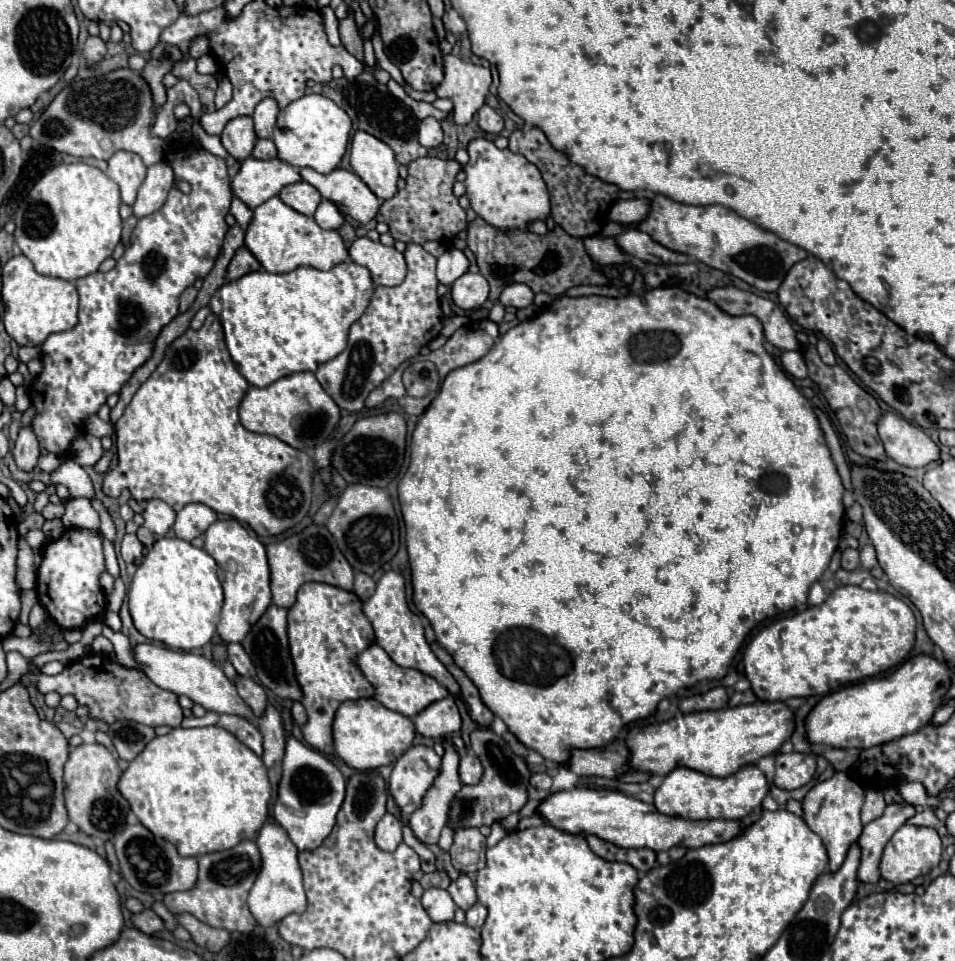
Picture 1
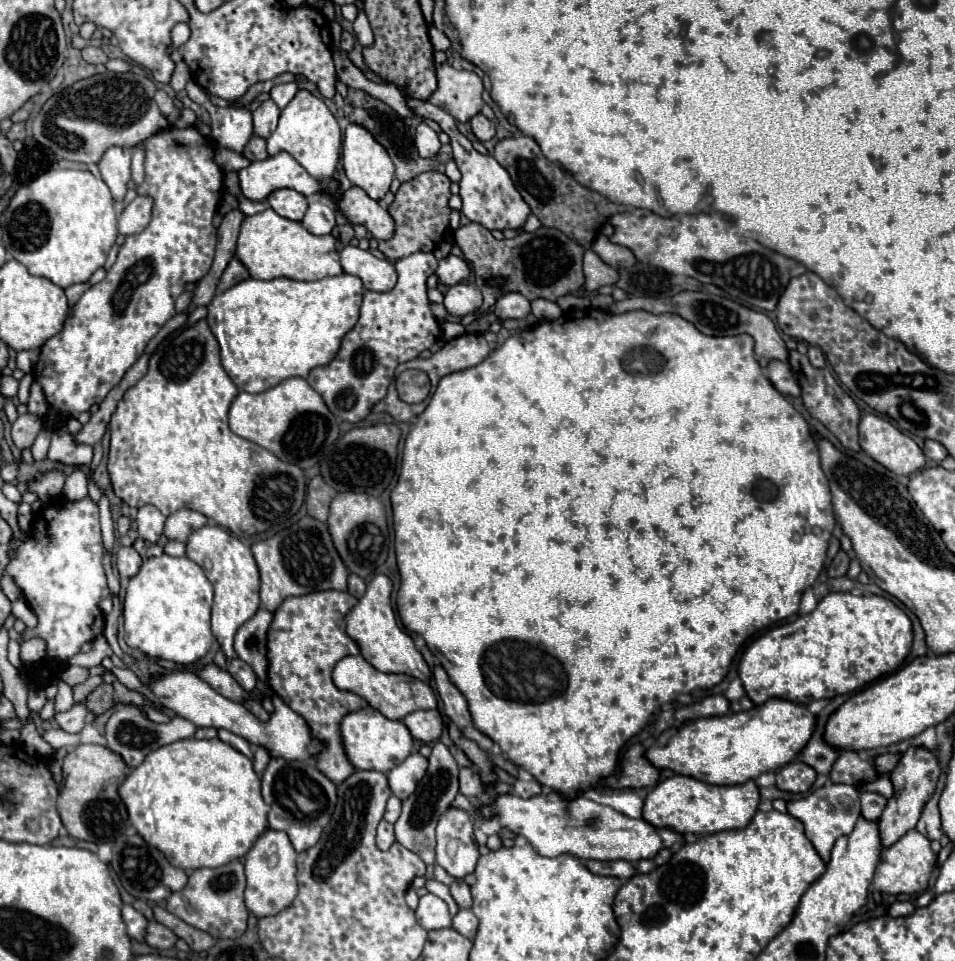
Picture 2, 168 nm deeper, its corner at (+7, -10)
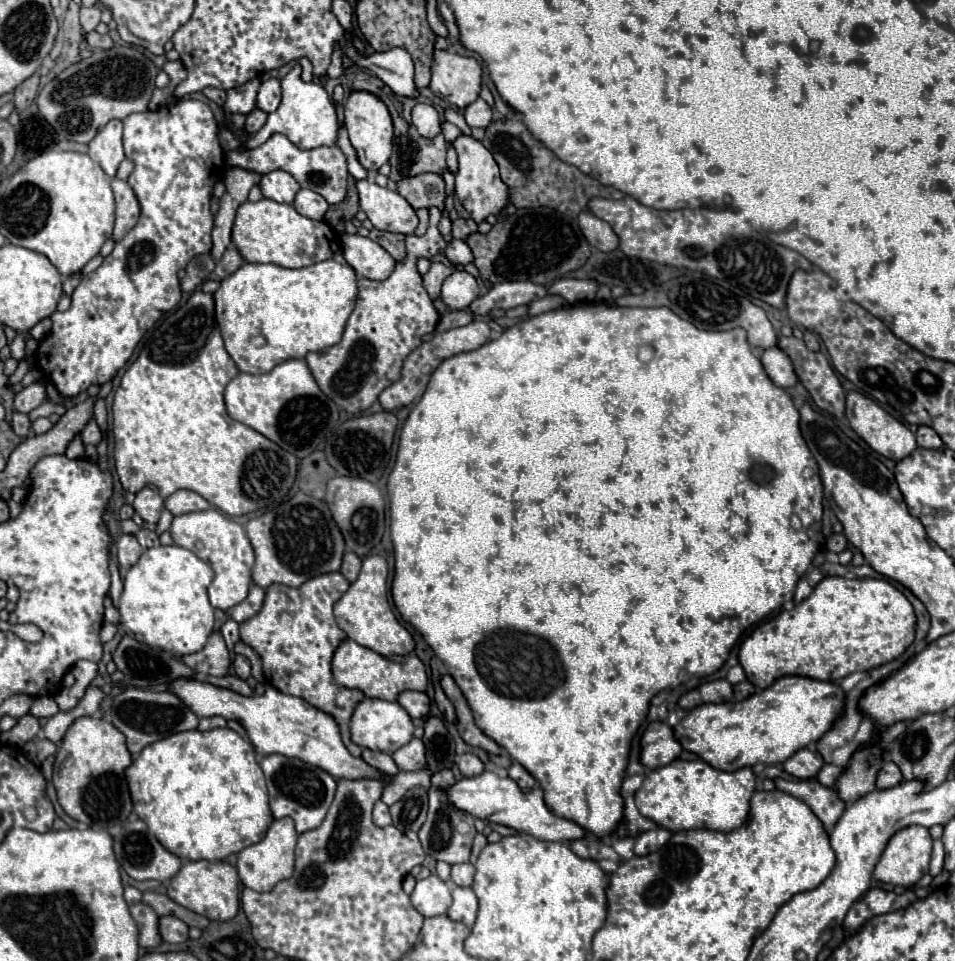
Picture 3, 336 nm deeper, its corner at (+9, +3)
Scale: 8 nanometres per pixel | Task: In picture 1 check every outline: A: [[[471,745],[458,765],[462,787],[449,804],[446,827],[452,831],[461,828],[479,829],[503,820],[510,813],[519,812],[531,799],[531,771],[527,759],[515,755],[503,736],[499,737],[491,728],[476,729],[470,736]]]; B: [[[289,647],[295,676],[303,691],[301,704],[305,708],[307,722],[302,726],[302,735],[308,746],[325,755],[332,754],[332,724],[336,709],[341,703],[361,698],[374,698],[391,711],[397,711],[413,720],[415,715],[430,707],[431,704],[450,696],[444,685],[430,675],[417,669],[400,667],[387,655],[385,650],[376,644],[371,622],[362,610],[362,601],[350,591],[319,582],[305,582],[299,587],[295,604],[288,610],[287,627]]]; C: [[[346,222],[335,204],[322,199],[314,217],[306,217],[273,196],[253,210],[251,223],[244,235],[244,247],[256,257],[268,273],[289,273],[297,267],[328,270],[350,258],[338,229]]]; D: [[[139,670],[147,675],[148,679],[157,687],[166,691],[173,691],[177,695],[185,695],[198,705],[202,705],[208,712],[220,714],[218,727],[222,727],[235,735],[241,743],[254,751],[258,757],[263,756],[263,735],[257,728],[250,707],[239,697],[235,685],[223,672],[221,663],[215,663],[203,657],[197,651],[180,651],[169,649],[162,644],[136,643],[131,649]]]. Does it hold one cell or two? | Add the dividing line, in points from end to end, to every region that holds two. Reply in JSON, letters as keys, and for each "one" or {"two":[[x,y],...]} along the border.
{"A":{"two":[[469,751],[480,761],[483,772],[476,784],[462,784]]},"B":{"two":[[375,644],[370,644],[356,659],[356,665],[373,688],[374,697]]},"C":{"two":[[314,217],[314,220],[322,228],[337,230]]},"D":{"two":[[220,714],[238,714],[253,721]]}}

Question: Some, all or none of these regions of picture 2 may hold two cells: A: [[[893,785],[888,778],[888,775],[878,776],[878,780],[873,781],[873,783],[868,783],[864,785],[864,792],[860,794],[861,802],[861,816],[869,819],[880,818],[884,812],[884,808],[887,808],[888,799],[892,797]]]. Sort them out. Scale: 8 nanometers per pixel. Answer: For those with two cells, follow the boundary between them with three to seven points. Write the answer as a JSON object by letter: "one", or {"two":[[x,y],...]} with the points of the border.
{"A":{"two":[[864,791],[880,792],[887,799]]}}

